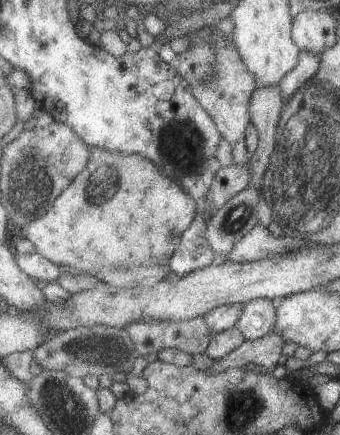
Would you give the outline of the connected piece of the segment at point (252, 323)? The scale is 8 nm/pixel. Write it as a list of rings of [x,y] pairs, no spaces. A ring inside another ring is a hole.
[[[258,298],[246,302],[236,327],[246,340],[255,340],[271,334],[277,320],[276,301]]]

